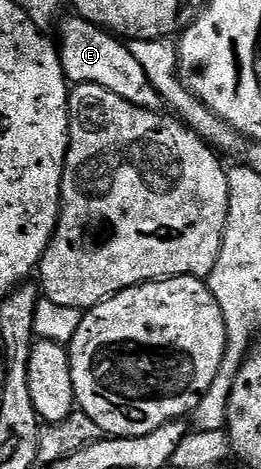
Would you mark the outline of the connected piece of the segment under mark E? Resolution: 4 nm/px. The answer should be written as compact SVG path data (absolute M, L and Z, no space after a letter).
M79 16L71 17L68 19L65 17L58 26L58 31L60 30L60 42L58 38L60 63L69 83L77 86L98 84L102 88L114 92L114 96L122 96L122 100L126 100L138 108L160 110L162 106L160 94L150 84L146 71L142 69L142 64L138 64L134 52L130 52L128 45L102 26L96 26Z

